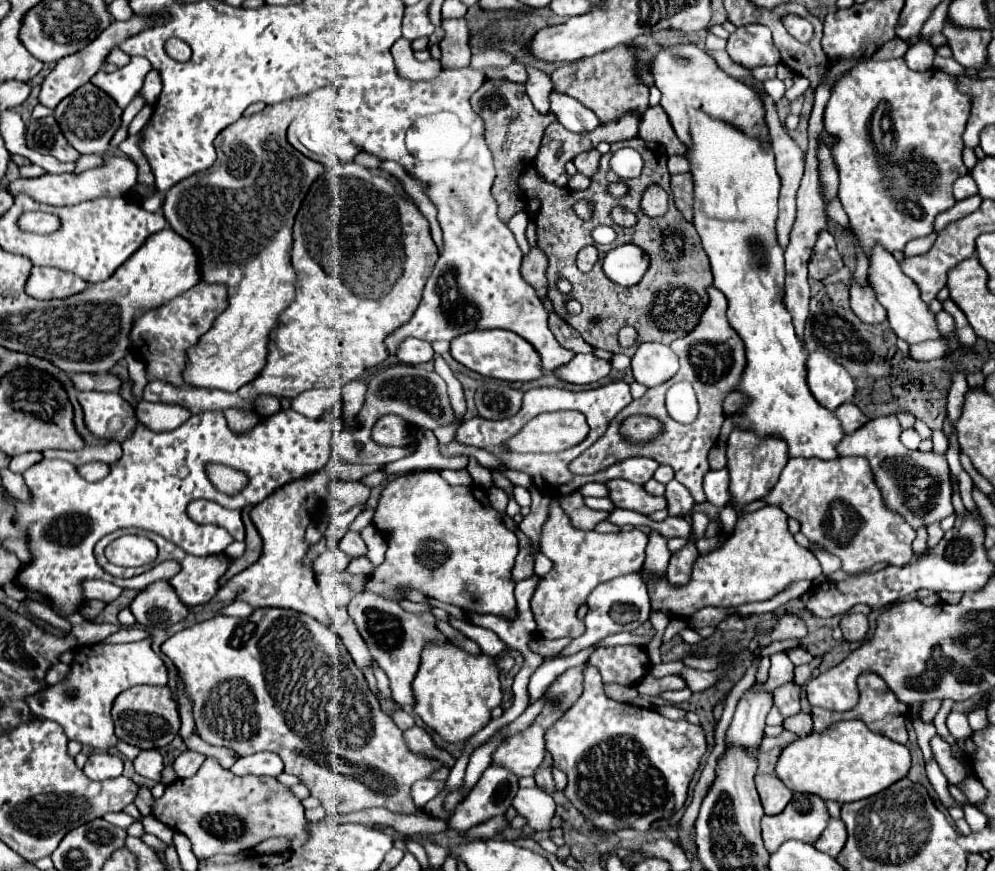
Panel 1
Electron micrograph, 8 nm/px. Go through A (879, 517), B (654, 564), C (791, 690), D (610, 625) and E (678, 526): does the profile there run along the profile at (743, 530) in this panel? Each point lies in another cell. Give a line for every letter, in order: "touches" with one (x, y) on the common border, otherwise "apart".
A: touches (779, 508)
B: touches (652, 573)
C: apart
D: touches (646, 590)
E: apart

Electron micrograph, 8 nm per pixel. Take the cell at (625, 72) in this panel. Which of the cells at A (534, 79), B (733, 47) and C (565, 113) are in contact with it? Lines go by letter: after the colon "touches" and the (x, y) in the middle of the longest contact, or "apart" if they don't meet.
A: touches (551, 83)
B: apart
C: touches (581, 104)

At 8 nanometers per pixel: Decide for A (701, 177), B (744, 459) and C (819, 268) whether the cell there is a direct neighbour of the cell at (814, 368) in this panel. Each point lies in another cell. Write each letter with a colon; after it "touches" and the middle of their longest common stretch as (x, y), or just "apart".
A: touches (810, 390)
B: apart
C: apart

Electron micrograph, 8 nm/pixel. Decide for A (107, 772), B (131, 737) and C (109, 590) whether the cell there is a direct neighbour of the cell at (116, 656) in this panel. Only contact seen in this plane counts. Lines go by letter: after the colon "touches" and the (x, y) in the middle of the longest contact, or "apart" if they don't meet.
A: touches (102, 750)
B: touches (121, 693)
C: apart

